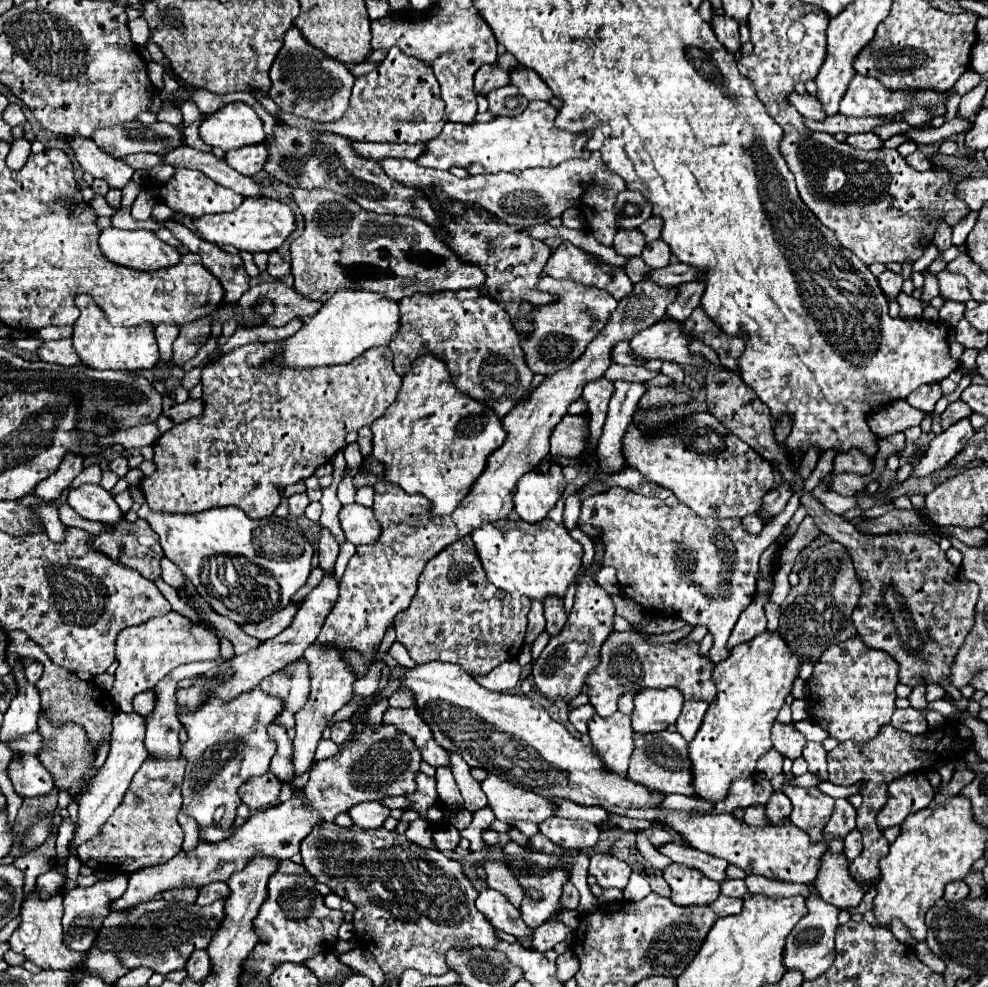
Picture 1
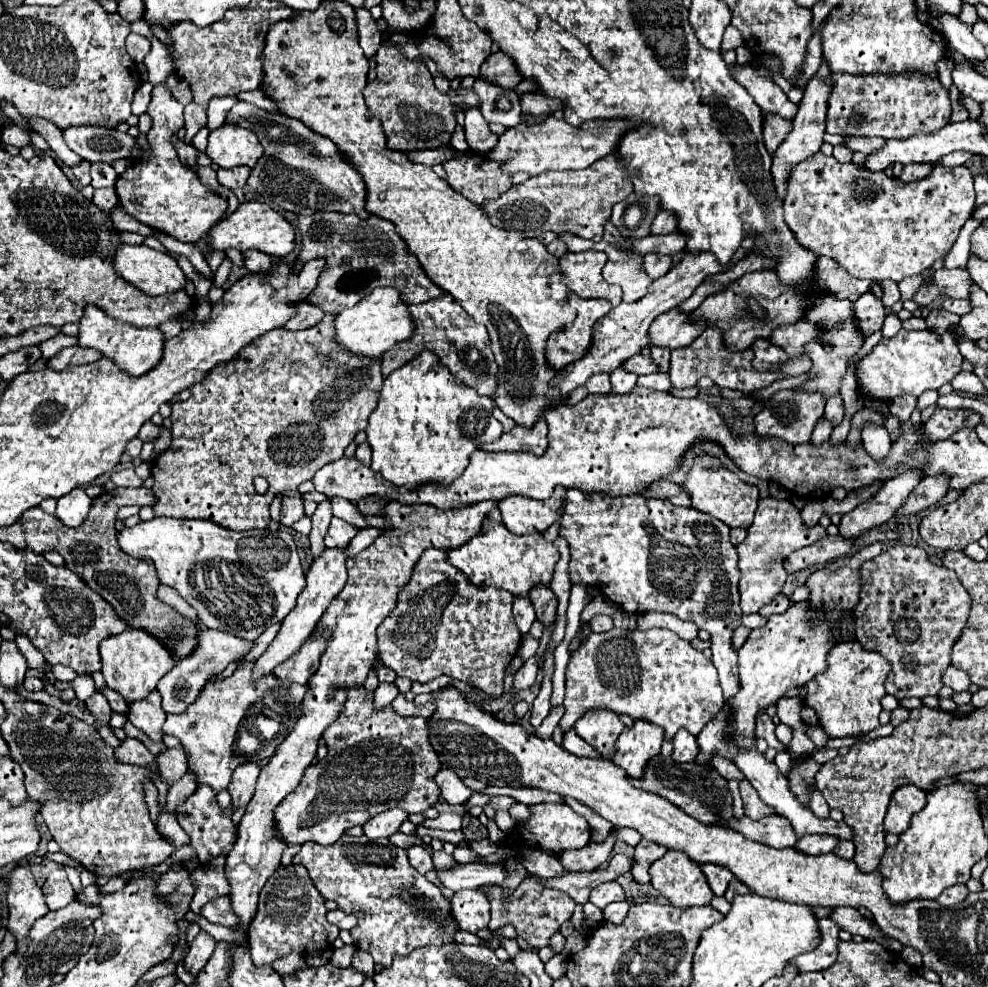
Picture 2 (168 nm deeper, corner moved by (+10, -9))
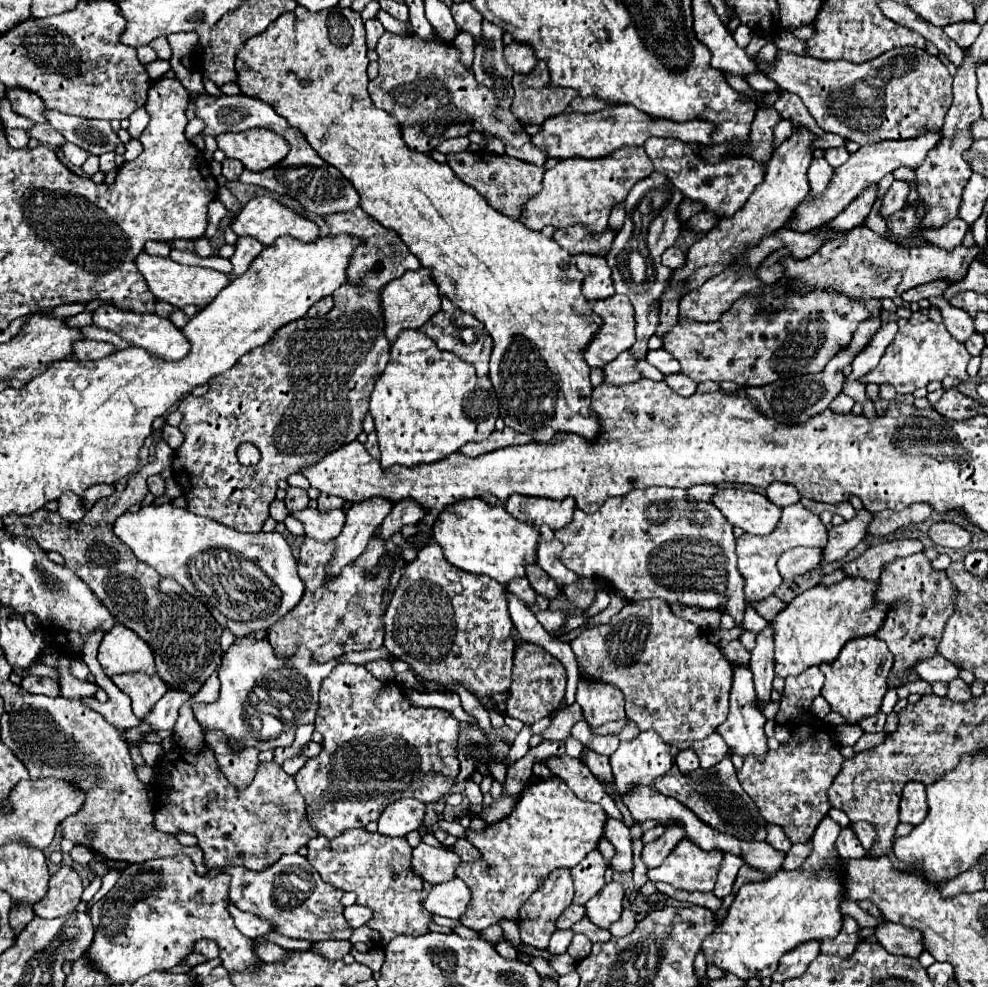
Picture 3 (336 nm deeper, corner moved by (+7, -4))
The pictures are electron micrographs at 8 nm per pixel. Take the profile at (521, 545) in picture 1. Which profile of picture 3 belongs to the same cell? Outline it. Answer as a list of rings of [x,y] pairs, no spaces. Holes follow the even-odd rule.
[[[461,499],[453,507],[439,513],[433,525],[433,537],[441,545],[445,559],[469,573],[489,575],[499,583],[525,577],[525,567],[537,563],[537,545],[541,533],[527,523],[513,519],[501,505],[489,507],[483,499]]]

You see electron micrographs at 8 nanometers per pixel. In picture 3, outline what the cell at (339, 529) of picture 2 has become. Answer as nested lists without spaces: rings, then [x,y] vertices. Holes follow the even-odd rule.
[[[303,509],[293,513],[293,517],[303,523],[305,537],[311,537],[315,541],[333,541],[345,525],[345,513],[341,509],[327,513],[321,513],[317,509]]]

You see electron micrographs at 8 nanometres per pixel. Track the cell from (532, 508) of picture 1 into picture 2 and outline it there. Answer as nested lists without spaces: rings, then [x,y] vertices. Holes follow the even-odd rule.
[[[556,488],[548,500],[534,500],[526,496],[508,496],[498,502],[502,522],[512,534],[532,534],[548,530],[562,514],[566,490]]]

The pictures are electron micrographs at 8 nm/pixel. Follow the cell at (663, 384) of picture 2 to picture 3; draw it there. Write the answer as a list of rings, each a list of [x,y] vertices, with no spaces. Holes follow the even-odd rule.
[[[675,373],[675,375],[665,377],[665,383],[681,397],[691,397],[697,389],[697,385],[691,379],[687,379],[687,375],[683,375],[683,373]]]

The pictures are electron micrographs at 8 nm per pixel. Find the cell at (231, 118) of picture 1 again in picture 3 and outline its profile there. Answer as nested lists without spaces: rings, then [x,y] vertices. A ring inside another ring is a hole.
[[[265,127],[247,129],[241,133],[223,133],[215,139],[225,157],[245,163],[245,169],[251,171],[263,171],[265,167],[279,163],[289,151],[285,139]]]

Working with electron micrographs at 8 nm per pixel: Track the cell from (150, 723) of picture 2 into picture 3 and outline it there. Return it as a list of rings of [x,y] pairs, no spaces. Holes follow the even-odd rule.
[[[115,675],[111,681],[131,697],[133,713],[139,719],[145,719],[167,691],[167,685],[159,675]]]

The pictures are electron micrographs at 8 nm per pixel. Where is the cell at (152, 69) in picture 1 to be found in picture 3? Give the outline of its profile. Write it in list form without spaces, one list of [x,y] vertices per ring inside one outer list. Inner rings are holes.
[[[131,139],[127,144],[125,144],[126,152],[124,153],[124,158],[127,161],[132,161],[139,156],[142,152],[143,147],[138,139]]]

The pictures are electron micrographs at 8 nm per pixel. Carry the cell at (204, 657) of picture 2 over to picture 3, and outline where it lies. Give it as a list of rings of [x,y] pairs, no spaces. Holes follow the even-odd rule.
[[[169,687],[167,693],[159,699],[159,703],[153,707],[153,715],[149,715],[149,719],[143,721],[141,727],[137,729],[127,729],[125,731],[125,739],[129,743],[141,743],[145,733],[151,731],[163,731],[163,729],[173,729],[175,721],[177,721],[177,713],[179,707],[183,703],[187,703],[193,695],[183,691],[181,687]]]

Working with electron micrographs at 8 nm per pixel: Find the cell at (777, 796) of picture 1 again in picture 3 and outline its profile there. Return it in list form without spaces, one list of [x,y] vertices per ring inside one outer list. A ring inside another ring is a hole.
[[[767,823],[767,825],[765,825],[765,831],[767,831],[767,841],[769,841],[775,849],[779,849],[779,851],[783,851],[783,853],[787,853],[787,851],[791,849],[791,841],[789,841],[789,837],[785,835],[783,827],[773,825],[773,823]]]

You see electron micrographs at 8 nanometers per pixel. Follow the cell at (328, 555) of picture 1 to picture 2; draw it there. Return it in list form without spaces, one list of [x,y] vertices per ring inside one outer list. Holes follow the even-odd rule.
[[[324,500],[318,504],[314,516],[312,516],[312,532],[310,532],[310,548],[314,556],[320,556],[324,552],[324,534],[328,530],[328,524],[332,520],[332,508],[330,508],[330,500]]]

